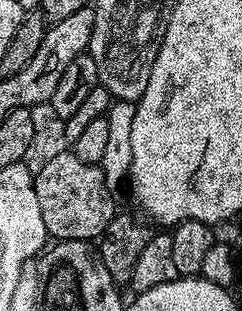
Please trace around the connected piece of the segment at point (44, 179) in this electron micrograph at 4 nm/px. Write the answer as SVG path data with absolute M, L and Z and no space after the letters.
M71 152L56 154L53 158L46 159L44 167L40 171L37 169L34 177L38 192L38 208L42 208L42 224L46 224L53 239L66 242L88 242L99 239L110 224L110 220L118 213L116 202L112 199L113 187L106 184L103 170L99 166L78 160L78 156L74 156Z

